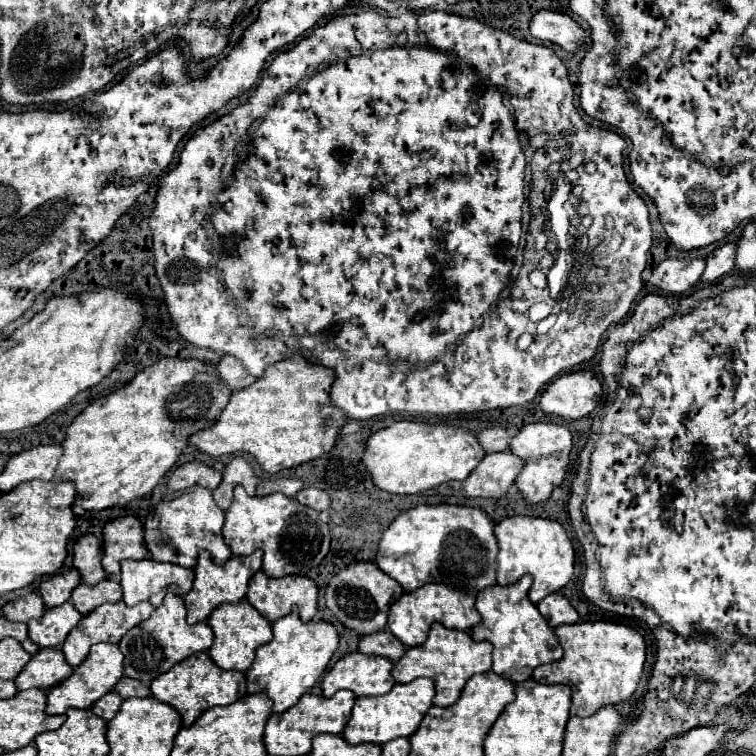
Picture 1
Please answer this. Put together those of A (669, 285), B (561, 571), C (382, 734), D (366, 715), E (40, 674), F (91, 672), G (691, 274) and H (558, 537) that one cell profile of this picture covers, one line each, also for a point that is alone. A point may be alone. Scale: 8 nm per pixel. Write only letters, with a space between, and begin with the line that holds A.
A G
B H
C D
E
F

